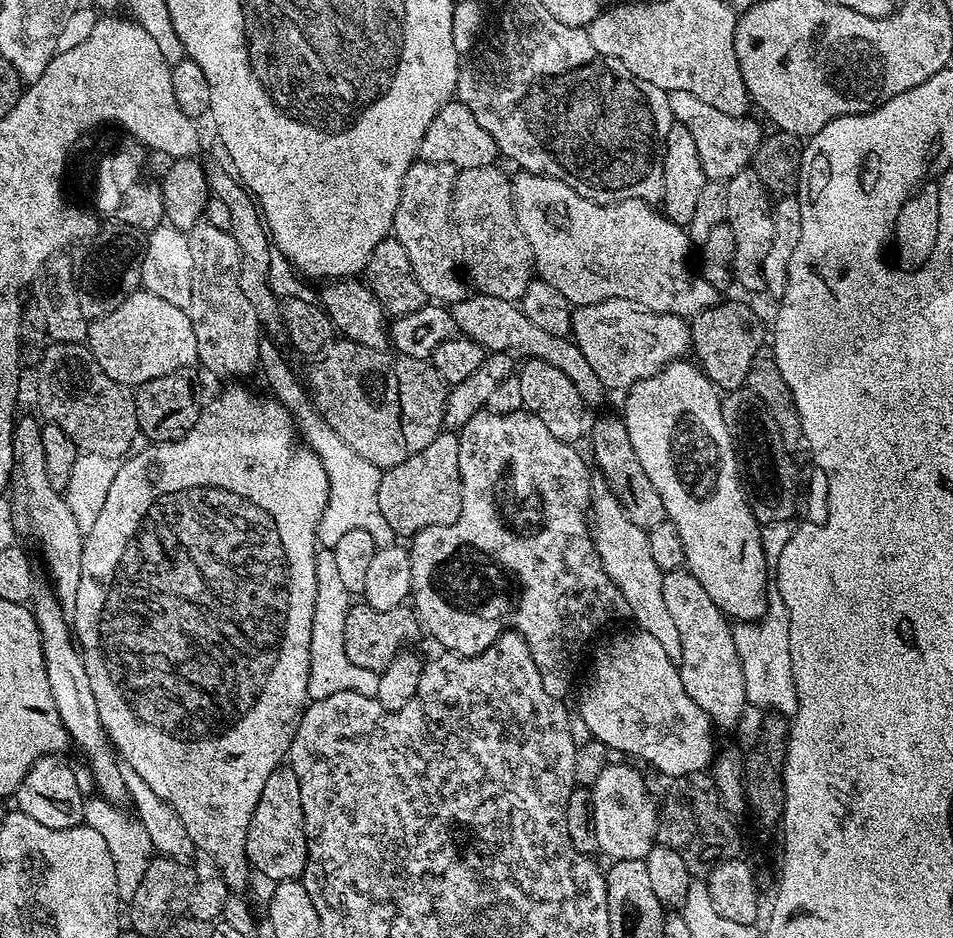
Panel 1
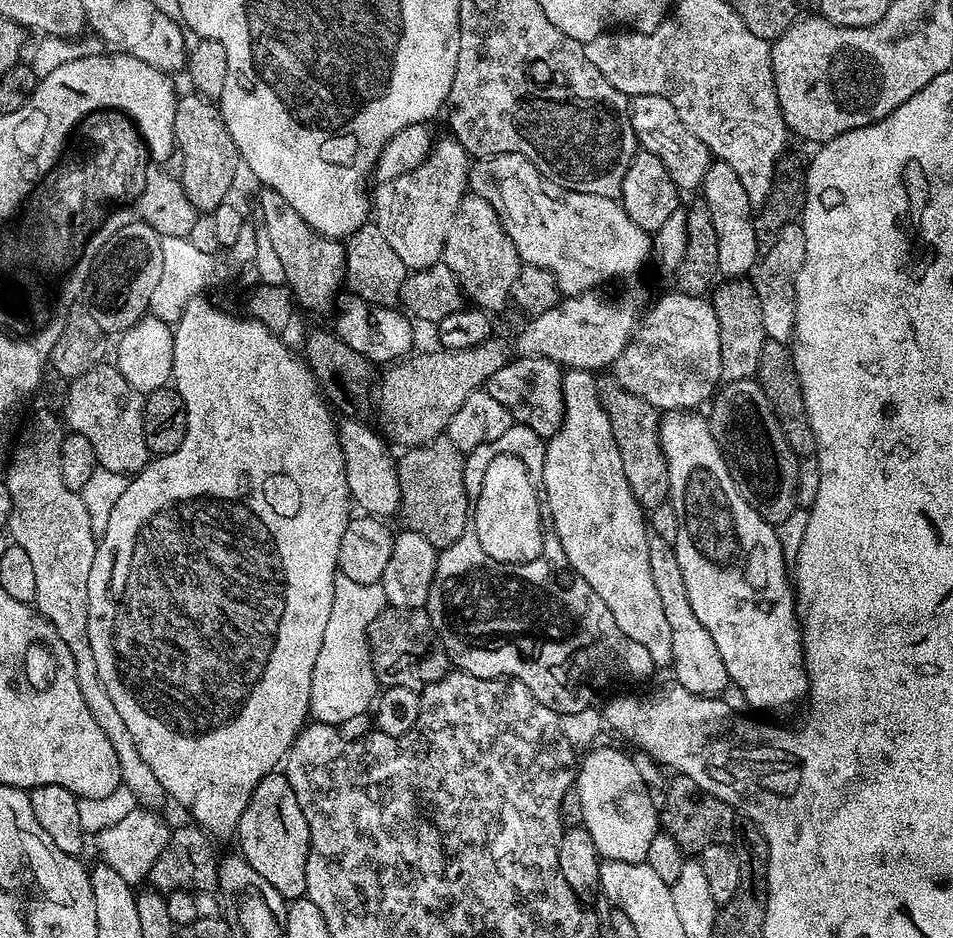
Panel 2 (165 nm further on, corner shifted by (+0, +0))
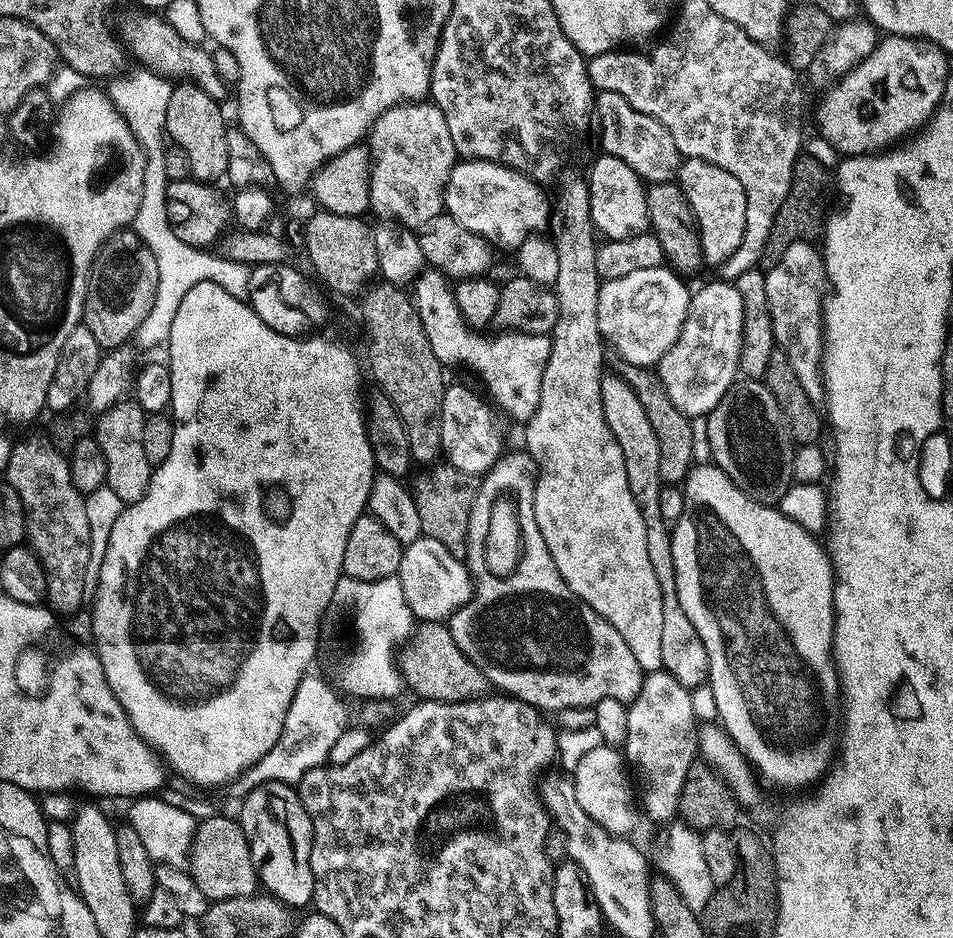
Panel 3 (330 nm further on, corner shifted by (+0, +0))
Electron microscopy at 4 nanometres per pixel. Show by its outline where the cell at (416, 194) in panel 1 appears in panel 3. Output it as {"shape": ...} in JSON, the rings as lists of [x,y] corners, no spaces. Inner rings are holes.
{"shape":[[[409,102],[391,108],[377,118],[370,133],[370,148],[375,153],[372,169],[372,186],[370,198],[371,211],[381,216],[381,221],[395,222],[409,230],[423,230],[434,217],[445,211],[444,192],[448,187],[448,179],[458,163],[454,138],[450,138],[450,130],[446,126],[446,118],[442,118],[442,110],[438,110],[431,102]]]}

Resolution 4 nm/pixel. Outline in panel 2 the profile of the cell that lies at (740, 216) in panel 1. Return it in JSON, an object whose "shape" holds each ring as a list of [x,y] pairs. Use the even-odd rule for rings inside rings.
{"shape":[[[714,162],[706,170],[702,185],[702,198],[708,204],[710,218],[714,222],[714,234],[718,234],[717,273],[724,278],[744,278],[758,263],[756,251],[756,221],[754,206],[742,186],[742,178],[730,166]]]}

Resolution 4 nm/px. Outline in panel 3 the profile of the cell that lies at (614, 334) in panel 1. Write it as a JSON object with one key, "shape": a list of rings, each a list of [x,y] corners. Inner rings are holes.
{"shape":[[[717,278],[713,284],[704,284],[691,293],[688,302],[686,322],[670,350],[660,359],[658,375],[670,402],[682,410],[689,418],[704,418],[722,402],[725,394],[737,383],[740,371],[740,351],[742,350],[742,296],[735,283]]]}

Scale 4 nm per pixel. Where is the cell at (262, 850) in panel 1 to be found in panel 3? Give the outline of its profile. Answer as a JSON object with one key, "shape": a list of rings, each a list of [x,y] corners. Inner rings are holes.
{"shape":[[[267,781],[258,785],[247,796],[243,797],[238,813],[242,830],[246,834],[246,842],[250,842],[250,854],[254,858],[257,881],[267,895],[275,896],[281,904],[289,909],[307,909],[313,903],[314,874],[310,870],[310,850],[312,849],[312,823],[300,801],[299,791],[293,785],[280,781]]]}

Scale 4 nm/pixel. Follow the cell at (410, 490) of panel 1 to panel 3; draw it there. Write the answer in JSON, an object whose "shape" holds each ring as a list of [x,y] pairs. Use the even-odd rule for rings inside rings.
{"shape":[[[436,462],[425,468],[428,469],[410,488],[417,504],[423,535],[434,538],[434,542],[442,542],[452,556],[467,557],[470,510],[476,500],[473,481],[465,472],[447,462]]]}

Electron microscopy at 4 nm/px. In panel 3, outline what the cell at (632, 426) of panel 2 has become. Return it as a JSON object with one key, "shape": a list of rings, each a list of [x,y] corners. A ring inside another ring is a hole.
{"shape":[[[619,358],[611,361],[610,368],[615,375],[620,376],[638,394],[638,402],[642,402],[646,409],[646,418],[650,418],[650,426],[654,426],[654,434],[658,434],[658,446],[662,454],[662,466],[660,467],[660,477],[668,486],[680,486],[688,471],[694,467],[692,455],[694,454],[694,434],[692,433],[693,421],[674,402],[670,402],[670,394],[662,386],[659,375],[651,367],[643,368],[634,362],[626,362]]]}

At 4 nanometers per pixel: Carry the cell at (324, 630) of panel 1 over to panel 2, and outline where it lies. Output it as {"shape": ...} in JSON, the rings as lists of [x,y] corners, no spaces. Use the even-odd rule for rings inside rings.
{"shape":[[[336,575],[334,578],[334,606],[330,606],[330,618],[326,618],[326,634],[322,634],[322,650],[314,662],[314,674],[310,678],[310,702],[308,711],[318,724],[341,725],[351,717],[368,712],[378,699],[378,685],[372,651],[368,645],[368,627],[388,604],[383,586],[354,582]]]}

